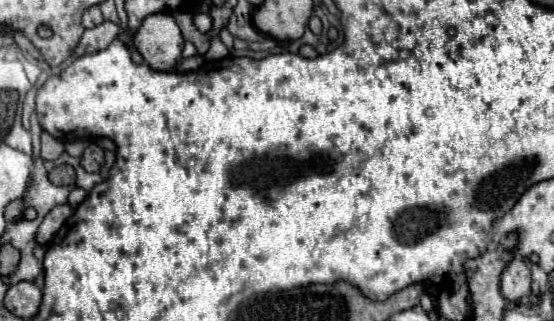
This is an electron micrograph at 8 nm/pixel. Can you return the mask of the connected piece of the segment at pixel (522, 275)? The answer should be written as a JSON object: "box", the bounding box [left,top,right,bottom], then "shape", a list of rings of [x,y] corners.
{"box":[501,258,531,300],"shape":[[[513,258],[501,274],[501,294],[507,300],[519,300],[531,292],[531,270],[521,258]]]}

